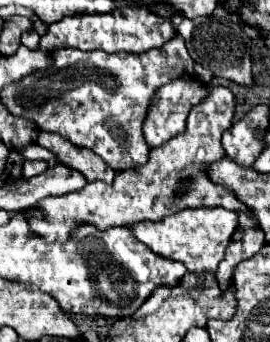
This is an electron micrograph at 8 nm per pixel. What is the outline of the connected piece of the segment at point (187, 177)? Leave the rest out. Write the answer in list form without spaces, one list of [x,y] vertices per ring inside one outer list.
[[[211,86],[209,96],[201,104],[193,106],[193,110],[189,112],[185,132],[177,134],[163,146],[153,148],[145,166],[119,170],[113,184],[95,180],[89,182],[83,190],[39,202],[31,210],[27,210],[27,216],[31,218],[31,230],[47,238],[47,242],[65,242],[69,238],[71,226],[77,226],[79,222],[91,222],[99,226],[99,230],[105,230],[109,226],[161,220],[169,214],[203,206],[221,206],[225,210],[243,212],[253,218],[253,212],[247,210],[247,206],[243,206],[243,202],[239,202],[239,198],[235,198],[231,190],[215,184],[207,174],[207,168],[213,162],[223,160],[225,156],[221,134],[231,128],[235,108],[237,98],[229,88]]]

